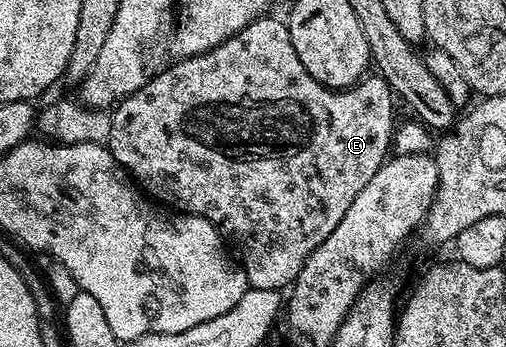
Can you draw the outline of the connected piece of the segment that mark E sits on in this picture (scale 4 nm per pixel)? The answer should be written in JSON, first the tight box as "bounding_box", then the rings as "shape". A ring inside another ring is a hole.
{"bounding_box":[105,16,397,291],"shape":[[[271,16],[258,17],[253,23],[234,33],[228,41],[223,41],[207,53],[185,57],[158,70],[154,77],[150,77],[137,91],[133,91],[133,95],[123,98],[114,106],[109,139],[105,144],[115,157],[115,162],[127,170],[148,198],[172,210],[193,213],[196,217],[209,219],[209,223],[217,227],[219,236],[223,238],[228,250],[242,265],[250,288],[283,291],[295,282],[309,255],[313,255],[313,251],[317,251],[317,247],[321,247],[321,243],[325,243],[325,239],[333,235],[337,223],[345,219],[345,211],[349,211],[353,199],[357,199],[357,194],[365,188],[365,183],[369,183],[369,179],[377,175],[377,171],[387,160],[393,145],[393,134],[397,128],[397,120],[395,121],[397,101],[385,78],[378,75],[364,75],[348,89],[330,89],[329,86],[313,79],[313,75],[305,71],[305,63],[301,63],[297,51],[293,51],[286,20],[279,18],[278,21]],[[359,109],[367,113],[367,117],[359,117]]]}

